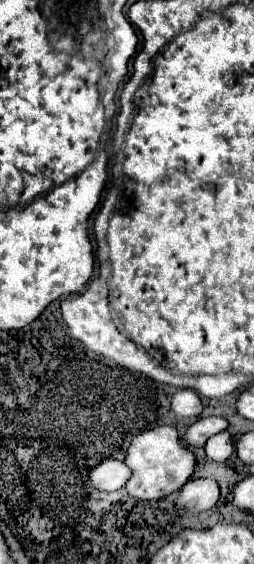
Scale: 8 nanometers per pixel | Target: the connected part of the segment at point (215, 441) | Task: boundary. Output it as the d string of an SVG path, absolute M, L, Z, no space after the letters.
M227 430L219 432L217 436L211 436L205 444L205 452L207 458L213 462L221 462L227 460L233 454L233 442L231 442L231 434Z

